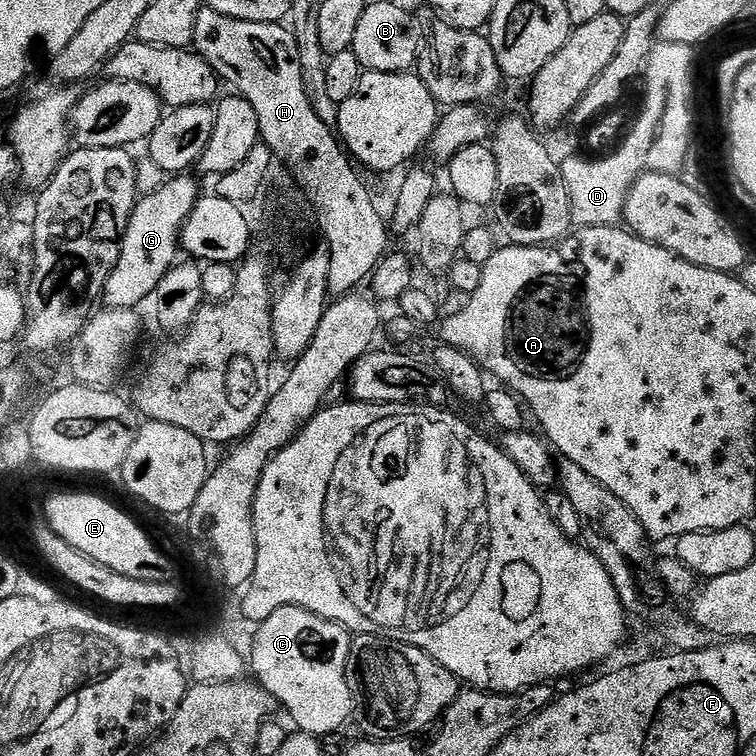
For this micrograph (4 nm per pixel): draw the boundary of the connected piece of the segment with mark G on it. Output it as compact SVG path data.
M180 174L165 179L156 191L137 199L136 208L130 214L130 222L120 239L120 257L104 287L102 300L109 309L135 309L143 300L145 303L158 282L162 282L172 265L177 263L176 248L178 252L181 247L180 231L202 195L202 189L190 177Z

